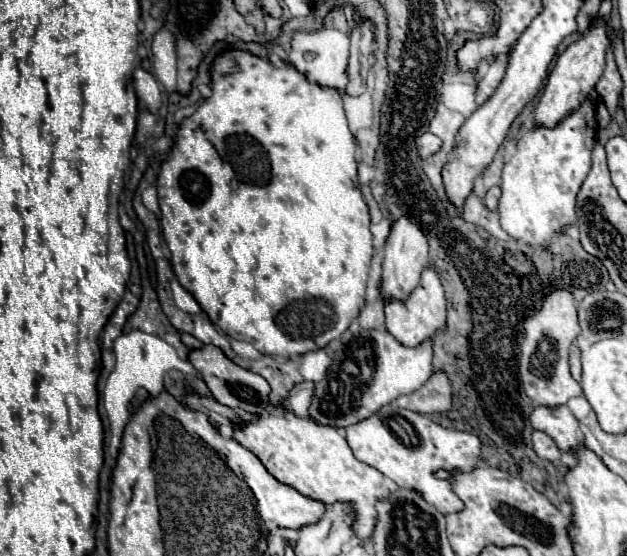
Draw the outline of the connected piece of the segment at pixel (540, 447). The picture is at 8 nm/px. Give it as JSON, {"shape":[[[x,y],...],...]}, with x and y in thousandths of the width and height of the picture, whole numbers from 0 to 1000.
{"shape":[[[850,775],[850,808],[863,826],[872,826],[872,829],[892,829],[895,826],[895,811],[885,800],[885,793],[863,775]]]}

